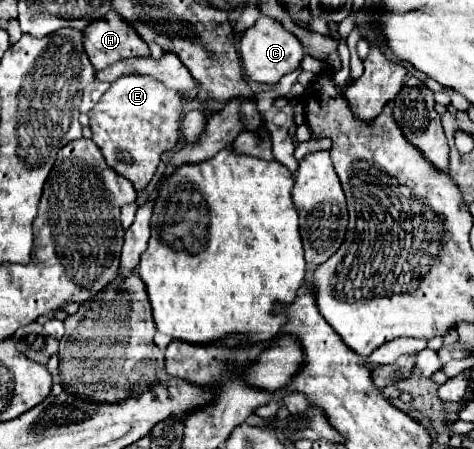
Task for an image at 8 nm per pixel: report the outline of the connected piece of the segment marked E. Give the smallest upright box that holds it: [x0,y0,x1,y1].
[88,75,182,191]

